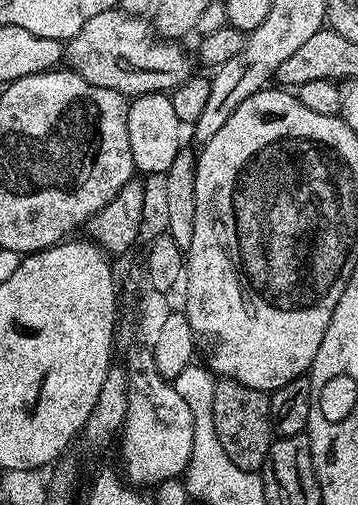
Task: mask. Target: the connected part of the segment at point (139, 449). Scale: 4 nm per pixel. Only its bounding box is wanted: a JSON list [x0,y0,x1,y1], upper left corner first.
[120,348,194,487]

